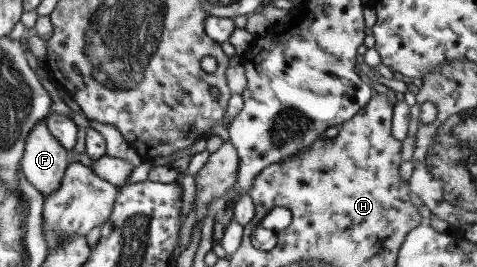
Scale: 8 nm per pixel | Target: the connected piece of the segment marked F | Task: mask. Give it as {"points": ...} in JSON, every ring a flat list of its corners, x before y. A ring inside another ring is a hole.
{"points":[[39,119,26,136,24,153,20,159,21,171,27,182,33,188,36,188,44,198,59,187,63,172,69,162,69,152,65,151,65,148,62,148,61,144,49,133,49,130,45,127,45,121]]}

